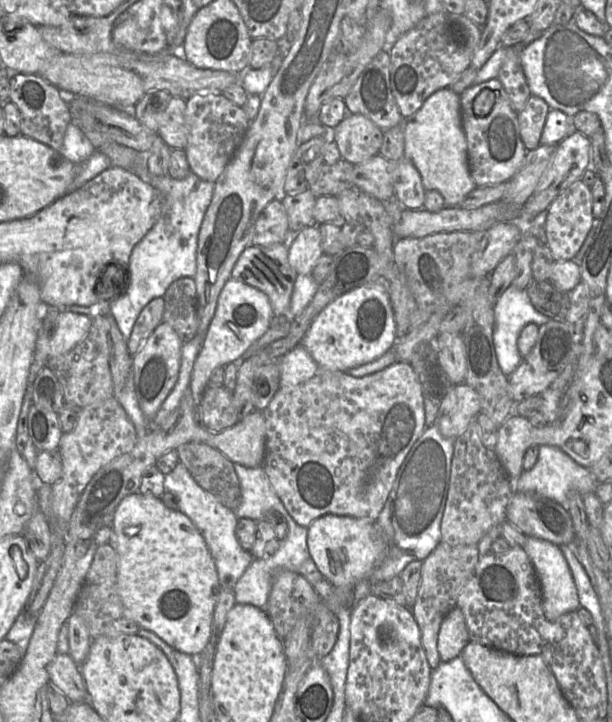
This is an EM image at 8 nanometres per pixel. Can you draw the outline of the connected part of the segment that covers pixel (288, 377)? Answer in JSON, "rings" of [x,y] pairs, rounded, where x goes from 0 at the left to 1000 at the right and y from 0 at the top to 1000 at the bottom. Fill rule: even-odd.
{"rings":[[[485,478],[456,497],[456,539],[474,539],[513,522],[523,512],[493,478]]]}

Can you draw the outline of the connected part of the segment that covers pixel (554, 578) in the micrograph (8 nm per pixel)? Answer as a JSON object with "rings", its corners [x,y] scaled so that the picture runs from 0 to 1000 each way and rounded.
{"rings":[[[858,744],[855,762],[874,789],[884,816],[886,845],[894,859],[907,860],[917,852],[948,841],[943,817],[913,756],[873,744]]]}

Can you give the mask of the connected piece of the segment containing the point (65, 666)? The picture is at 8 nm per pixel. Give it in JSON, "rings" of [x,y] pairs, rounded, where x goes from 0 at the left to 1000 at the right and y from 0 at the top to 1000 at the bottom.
{"rings":[[[93,904],[80,922],[82,946],[100,957],[114,974],[144,971],[144,958],[126,921],[113,906]]]}

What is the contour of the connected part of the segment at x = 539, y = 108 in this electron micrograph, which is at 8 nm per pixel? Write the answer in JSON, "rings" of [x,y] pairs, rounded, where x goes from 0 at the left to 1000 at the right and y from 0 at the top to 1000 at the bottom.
{"rings":[[[868,132],[858,147],[846,155],[850,188],[863,209],[882,201],[884,186],[899,148],[886,136]]]}

